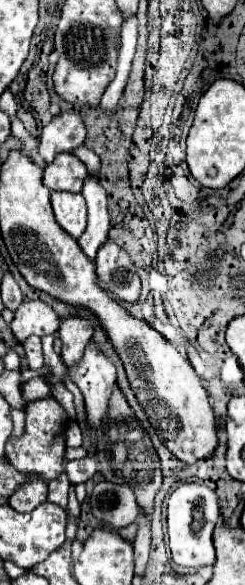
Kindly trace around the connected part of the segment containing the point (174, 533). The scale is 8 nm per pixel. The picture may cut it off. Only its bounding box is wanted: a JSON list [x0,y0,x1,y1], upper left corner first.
[167,482,221,568]

